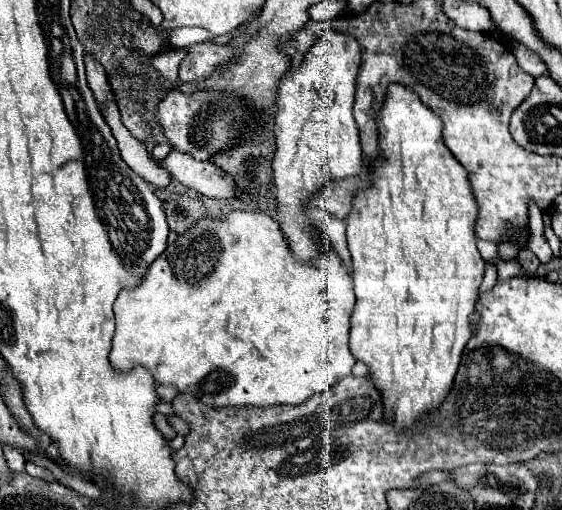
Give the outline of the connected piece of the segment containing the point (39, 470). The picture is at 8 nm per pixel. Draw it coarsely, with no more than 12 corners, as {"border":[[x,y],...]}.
{"border":[[27,463],[25,471],[37,479],[55,481],[49,469]]}

